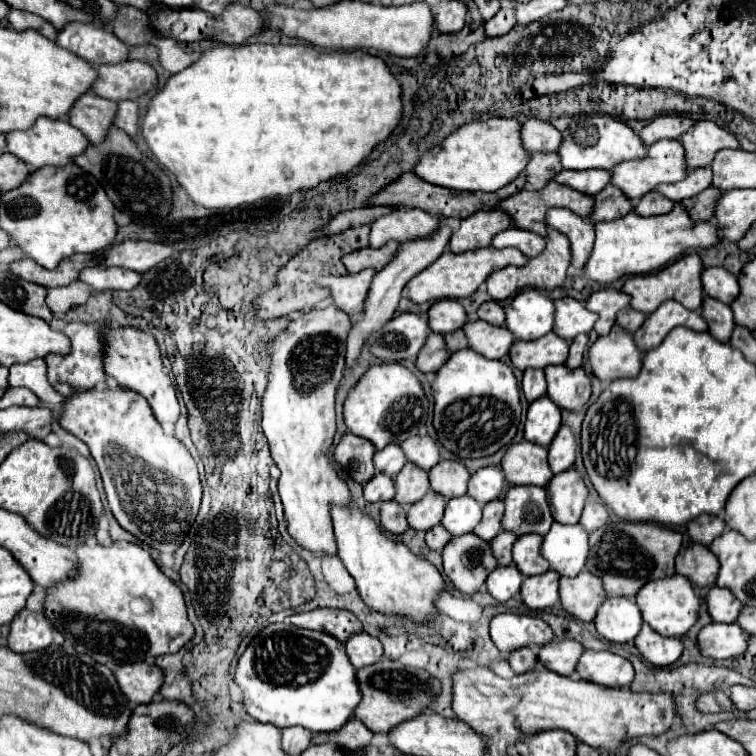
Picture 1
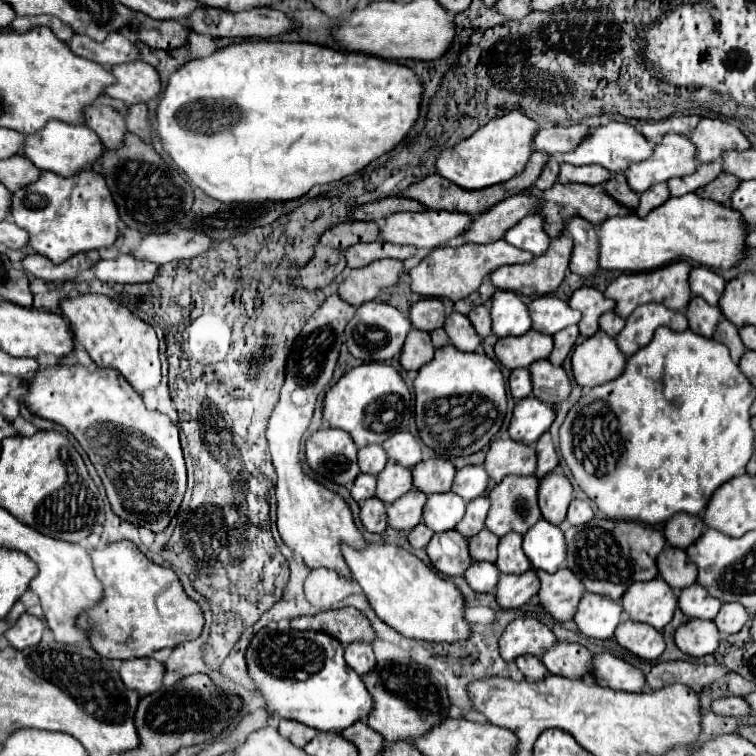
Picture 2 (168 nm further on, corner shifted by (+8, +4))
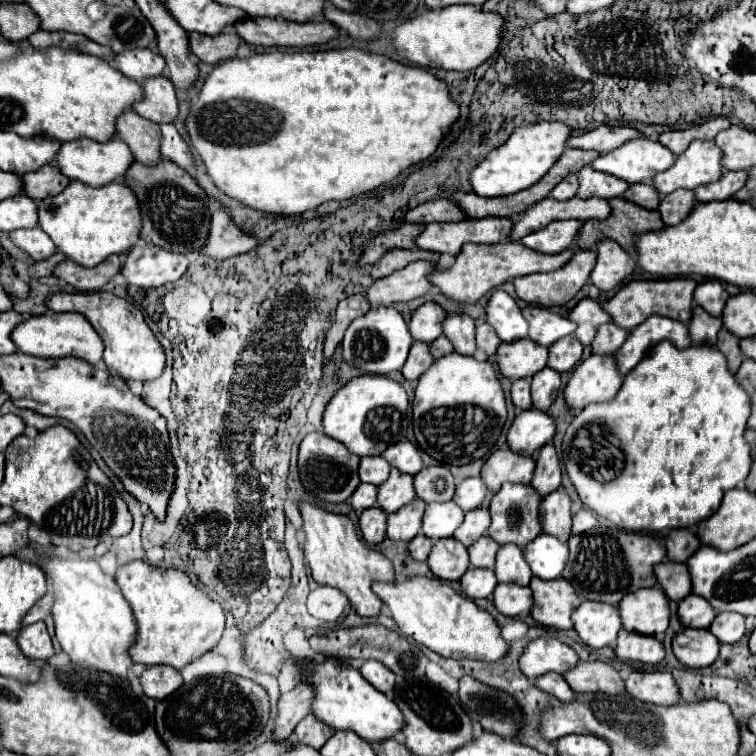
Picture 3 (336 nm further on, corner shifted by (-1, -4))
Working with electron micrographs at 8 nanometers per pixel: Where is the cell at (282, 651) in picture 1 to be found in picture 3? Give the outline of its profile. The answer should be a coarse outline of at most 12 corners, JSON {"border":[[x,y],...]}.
{"border":[[340,660],[310,666],[312,714],[370,744],[394,738],[404,714]]}

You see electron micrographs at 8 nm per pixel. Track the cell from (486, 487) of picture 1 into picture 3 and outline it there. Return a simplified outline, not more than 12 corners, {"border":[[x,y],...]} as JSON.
{"border":[[466,478],[456,486],[454,502],[474,510],[486,496],[480,478]]}

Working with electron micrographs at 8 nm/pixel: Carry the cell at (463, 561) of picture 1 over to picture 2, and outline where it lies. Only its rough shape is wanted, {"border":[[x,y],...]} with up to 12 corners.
{"border":[[457,530],[435,534],[427,554],[443,576],[471,566],[469,542]]}

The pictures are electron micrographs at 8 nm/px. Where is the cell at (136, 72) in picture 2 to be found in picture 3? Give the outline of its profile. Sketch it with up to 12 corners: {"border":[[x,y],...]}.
{"border":[[170,78],[146,80],[132,110],[156,124],[172,124],[178,100]]}

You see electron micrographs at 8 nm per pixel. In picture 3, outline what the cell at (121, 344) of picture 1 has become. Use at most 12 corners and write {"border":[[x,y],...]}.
{"border":[[54,292],[104,340],[110,372],[142,382],[166,360],[142,312],[110,292]]}

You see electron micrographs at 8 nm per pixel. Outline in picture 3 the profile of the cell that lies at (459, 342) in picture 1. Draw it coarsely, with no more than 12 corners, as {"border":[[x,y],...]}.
{"border":[[446,336],[430,344],[432,356],[442,358],[454,348]]}

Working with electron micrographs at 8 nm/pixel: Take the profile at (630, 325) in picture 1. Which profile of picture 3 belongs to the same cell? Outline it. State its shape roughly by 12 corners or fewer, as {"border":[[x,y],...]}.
{"border":[[602,324],[592,340],[592,354],[614,354],[628,332]]}

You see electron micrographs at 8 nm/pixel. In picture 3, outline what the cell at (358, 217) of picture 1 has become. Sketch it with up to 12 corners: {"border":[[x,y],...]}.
{"border":[[432,200],[406,214],[406,222],[460,222],[454,200]]}

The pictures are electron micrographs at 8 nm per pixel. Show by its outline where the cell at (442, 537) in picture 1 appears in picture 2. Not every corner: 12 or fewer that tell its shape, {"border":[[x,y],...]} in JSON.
{"border":[[423,522],[409,532],[413,548],[425,548],[435,532]]}

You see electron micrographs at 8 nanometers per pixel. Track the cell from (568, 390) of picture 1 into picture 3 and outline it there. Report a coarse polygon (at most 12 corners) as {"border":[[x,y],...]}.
{"border":[[542,368],[532,376],[532,402],[548,410],[560,390],[560,374]]}

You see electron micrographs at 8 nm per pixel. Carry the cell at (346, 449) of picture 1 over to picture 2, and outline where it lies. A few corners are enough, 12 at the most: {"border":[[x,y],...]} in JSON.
{"border":[[321,428],[305,448],[321,476],[351,486],[361,474],[345,430]]}

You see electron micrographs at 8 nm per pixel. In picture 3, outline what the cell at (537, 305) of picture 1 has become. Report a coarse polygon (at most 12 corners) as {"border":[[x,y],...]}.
{"border":[[504,290],[486,304],[486,322],[502,342],[528,336],[528,322]]}

